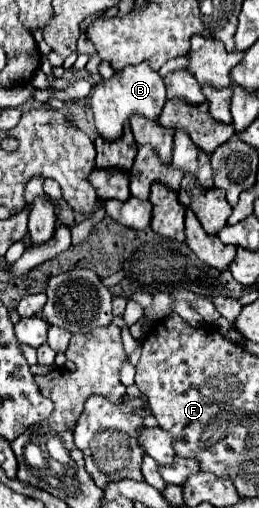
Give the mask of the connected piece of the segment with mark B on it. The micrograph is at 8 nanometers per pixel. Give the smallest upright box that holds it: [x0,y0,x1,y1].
[91,62,167,142]

